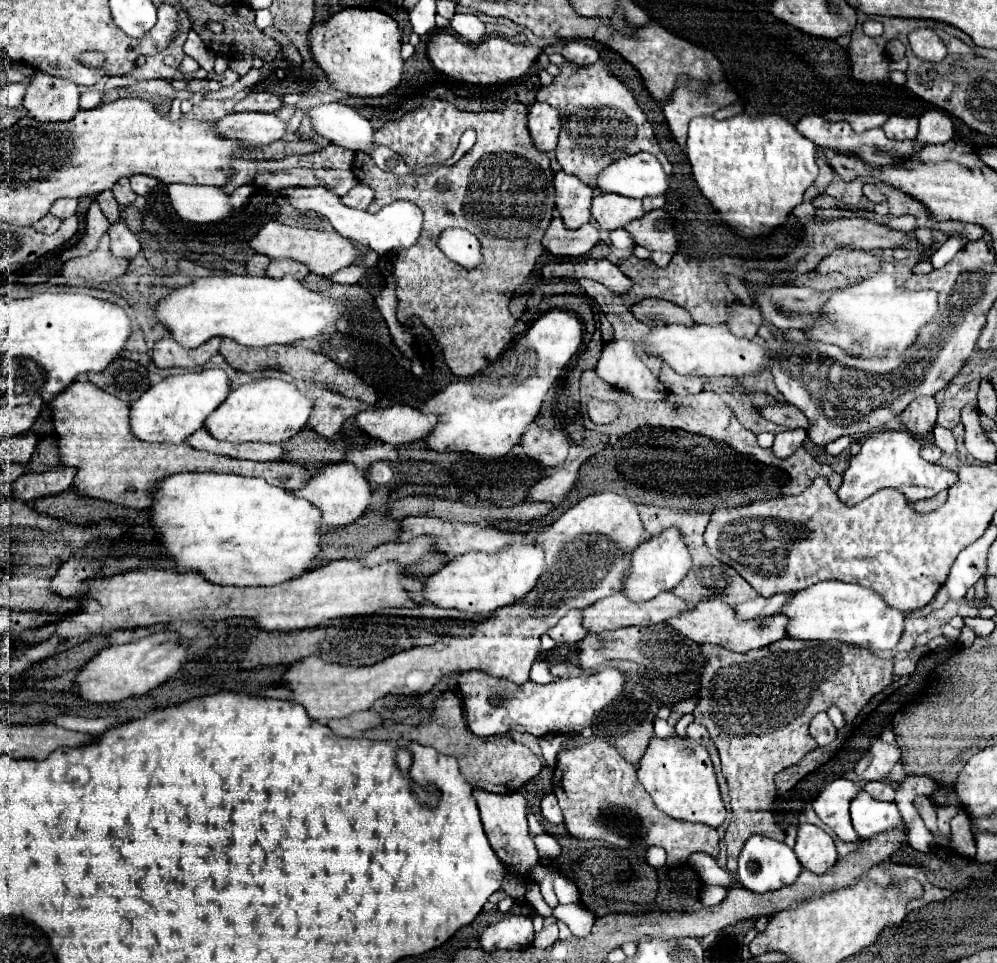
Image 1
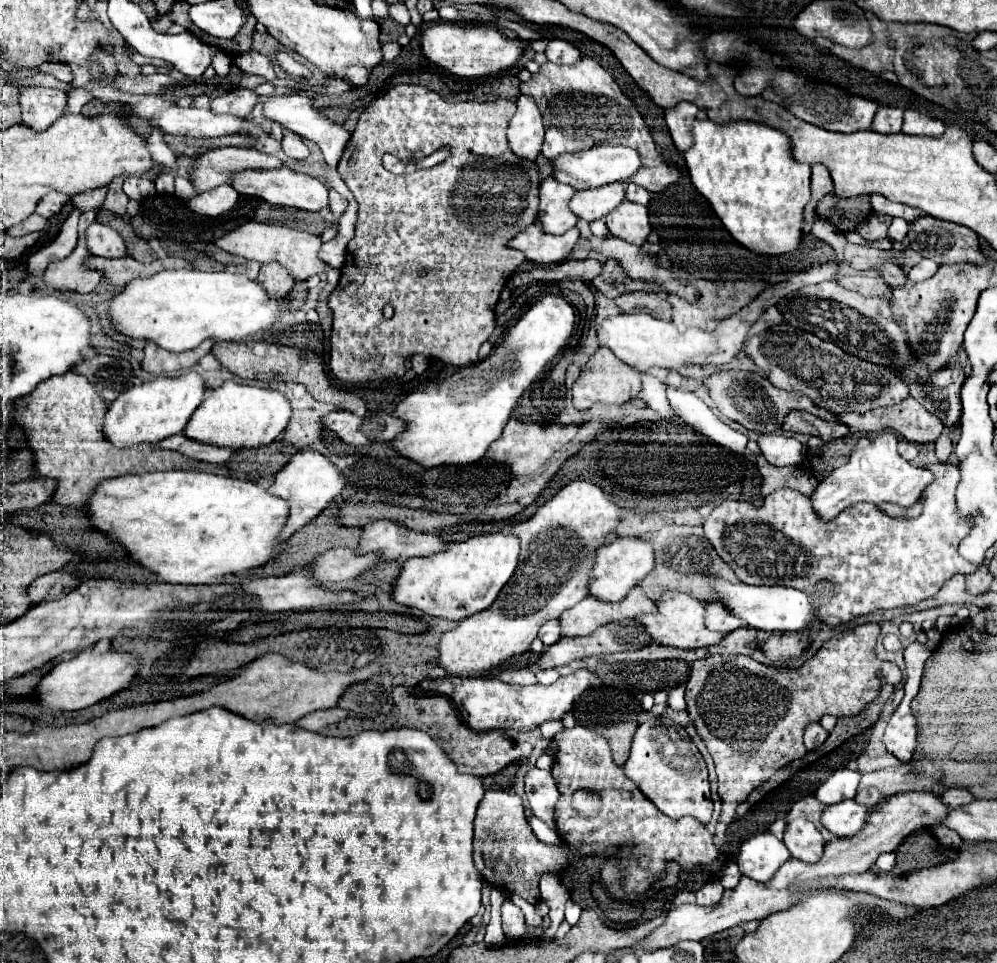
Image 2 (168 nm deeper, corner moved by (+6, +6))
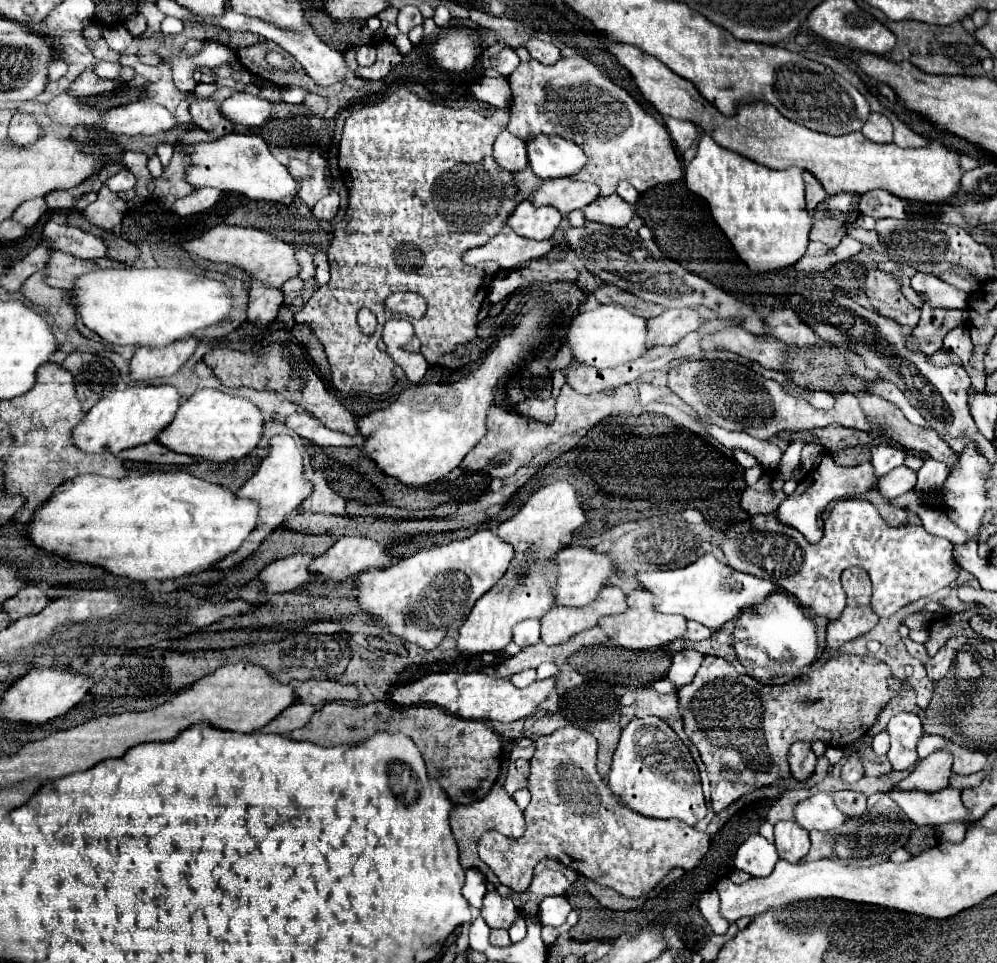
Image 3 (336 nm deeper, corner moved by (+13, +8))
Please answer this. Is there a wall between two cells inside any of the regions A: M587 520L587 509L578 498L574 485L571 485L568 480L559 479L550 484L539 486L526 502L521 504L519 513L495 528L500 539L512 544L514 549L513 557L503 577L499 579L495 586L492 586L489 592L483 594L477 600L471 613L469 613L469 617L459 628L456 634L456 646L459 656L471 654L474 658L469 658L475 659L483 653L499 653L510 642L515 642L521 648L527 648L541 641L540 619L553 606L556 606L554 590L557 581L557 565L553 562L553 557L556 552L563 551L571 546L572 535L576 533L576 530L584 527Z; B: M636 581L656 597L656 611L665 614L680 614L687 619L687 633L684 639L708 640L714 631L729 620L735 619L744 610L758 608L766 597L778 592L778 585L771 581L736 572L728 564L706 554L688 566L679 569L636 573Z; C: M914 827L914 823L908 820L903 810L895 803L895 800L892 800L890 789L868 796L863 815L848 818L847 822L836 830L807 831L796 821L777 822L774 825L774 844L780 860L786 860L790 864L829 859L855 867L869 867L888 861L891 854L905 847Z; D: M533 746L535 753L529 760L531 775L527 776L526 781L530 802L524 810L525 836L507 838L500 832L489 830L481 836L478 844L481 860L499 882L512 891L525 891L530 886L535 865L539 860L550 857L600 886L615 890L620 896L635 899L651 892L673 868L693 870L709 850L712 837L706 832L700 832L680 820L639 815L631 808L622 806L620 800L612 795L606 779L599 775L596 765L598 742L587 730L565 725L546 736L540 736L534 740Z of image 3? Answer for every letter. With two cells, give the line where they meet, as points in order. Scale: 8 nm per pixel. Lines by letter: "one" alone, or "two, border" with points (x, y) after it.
A: two, border (539, 619), (528, 618), (520, 621), (512, 629), (513, 641)
B: two, border (688, 621), (698, 621), (713, 631)
C: two, border (809, 831), (810, 845), (802, 860)
D: one

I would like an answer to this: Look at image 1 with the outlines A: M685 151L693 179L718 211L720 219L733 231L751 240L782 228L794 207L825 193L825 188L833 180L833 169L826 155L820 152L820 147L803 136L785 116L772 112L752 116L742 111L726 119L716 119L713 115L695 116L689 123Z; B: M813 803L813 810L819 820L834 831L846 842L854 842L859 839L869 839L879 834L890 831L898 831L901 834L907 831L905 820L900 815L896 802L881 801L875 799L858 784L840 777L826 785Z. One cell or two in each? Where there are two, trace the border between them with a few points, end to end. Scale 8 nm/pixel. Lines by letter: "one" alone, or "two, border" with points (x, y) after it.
A: two, border (820, 152), (815, 160), (818, 171), (813, 181), (806, 188), (802, 197), (803, 200)
B: two, border (860, 788), (849, 801), (848, 806), (851, 825), (859, 838)

